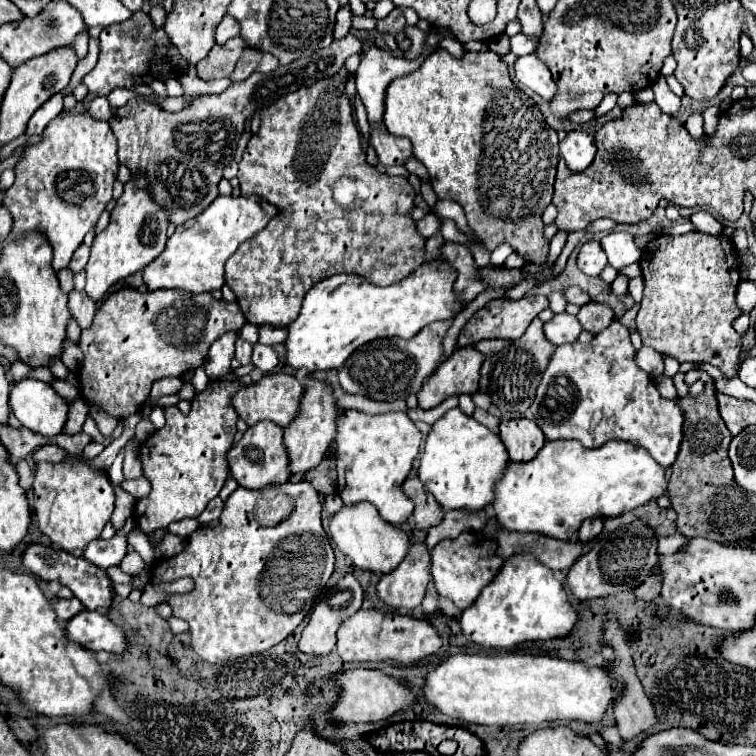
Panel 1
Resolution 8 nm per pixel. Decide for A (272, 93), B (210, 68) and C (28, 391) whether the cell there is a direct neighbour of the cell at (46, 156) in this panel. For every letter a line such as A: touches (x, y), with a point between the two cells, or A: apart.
A: touches (116, 141)
B: apart
C: apart

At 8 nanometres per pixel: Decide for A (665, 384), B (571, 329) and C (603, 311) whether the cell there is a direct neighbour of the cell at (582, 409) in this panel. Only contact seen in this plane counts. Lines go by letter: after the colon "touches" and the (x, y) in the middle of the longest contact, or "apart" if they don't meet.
A: touches (660, 393)
B: touches (567, 343)
C: touches (606, 327)

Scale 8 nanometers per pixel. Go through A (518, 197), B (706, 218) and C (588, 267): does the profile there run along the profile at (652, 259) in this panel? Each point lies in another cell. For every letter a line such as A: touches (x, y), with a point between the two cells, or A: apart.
A: apart
B: touches (708, 233)
C: apart

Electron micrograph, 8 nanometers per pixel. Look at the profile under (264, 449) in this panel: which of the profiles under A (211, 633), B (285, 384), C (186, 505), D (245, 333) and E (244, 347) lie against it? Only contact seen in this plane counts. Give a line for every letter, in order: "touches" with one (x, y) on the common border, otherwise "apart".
A: touches (247, 488)
B: touches (267, 420)
C: touches (227, 461)
D: apart
E: apart

